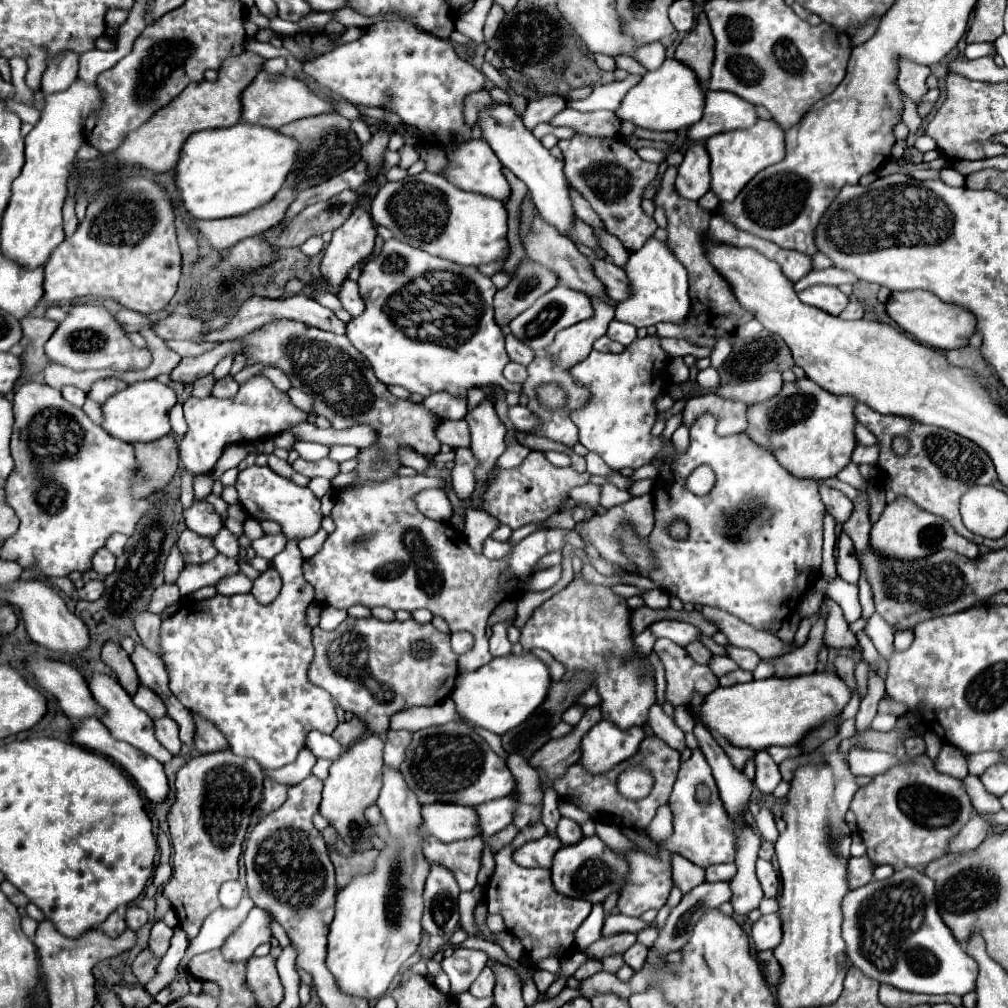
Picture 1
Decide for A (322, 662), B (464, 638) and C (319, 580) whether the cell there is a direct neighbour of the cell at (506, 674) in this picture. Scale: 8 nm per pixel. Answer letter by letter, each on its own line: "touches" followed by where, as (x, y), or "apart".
A: touches (454, 684)
B: apart
C: touches (477, 667)

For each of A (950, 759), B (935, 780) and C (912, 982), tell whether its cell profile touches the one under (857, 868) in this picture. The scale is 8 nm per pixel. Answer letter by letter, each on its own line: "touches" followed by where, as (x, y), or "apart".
A: apart
B: touches (870, 860)
C: touches (862, 885)

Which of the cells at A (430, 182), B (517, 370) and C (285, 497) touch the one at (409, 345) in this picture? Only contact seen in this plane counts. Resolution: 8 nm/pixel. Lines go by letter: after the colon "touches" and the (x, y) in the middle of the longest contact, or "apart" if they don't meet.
A: touches (432, 254)
B: touches (506, 378)
C: apart

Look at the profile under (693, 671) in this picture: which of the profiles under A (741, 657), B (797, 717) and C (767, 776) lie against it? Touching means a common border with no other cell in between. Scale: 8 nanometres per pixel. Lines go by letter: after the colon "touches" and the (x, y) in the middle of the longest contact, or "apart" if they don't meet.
A: apart
B: touches (712, 691)
C: apart

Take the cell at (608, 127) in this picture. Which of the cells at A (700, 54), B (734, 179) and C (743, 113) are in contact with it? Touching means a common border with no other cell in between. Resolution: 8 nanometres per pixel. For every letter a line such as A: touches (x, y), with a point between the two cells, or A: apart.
A: apart
B: apart
C: apart

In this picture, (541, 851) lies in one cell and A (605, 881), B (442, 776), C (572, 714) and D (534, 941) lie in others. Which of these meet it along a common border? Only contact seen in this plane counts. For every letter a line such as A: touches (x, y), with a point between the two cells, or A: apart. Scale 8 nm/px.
A: touches (554, 856)
B: apart
C: apart
D: touches (522, 845)

